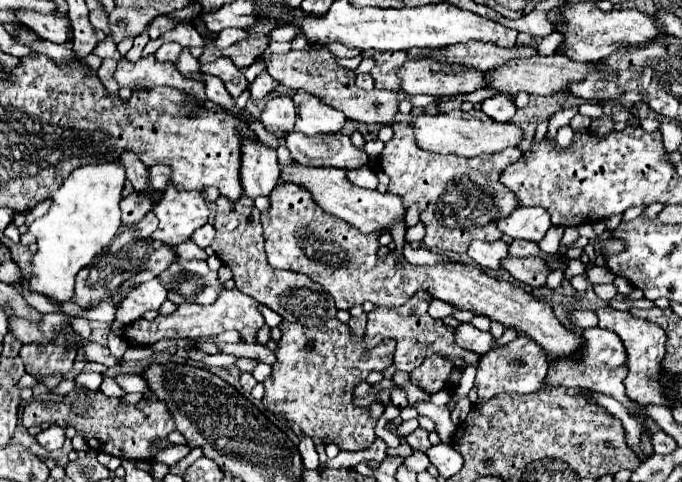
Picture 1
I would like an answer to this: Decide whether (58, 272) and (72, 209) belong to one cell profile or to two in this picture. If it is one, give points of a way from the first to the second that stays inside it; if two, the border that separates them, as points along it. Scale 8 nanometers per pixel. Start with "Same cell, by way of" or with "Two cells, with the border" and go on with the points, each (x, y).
Same cell, by way of (64, 239)

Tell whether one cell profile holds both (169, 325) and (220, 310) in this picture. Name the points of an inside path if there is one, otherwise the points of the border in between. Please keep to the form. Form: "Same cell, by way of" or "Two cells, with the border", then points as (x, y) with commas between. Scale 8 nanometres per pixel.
Same cell, by way of (194, 319)

